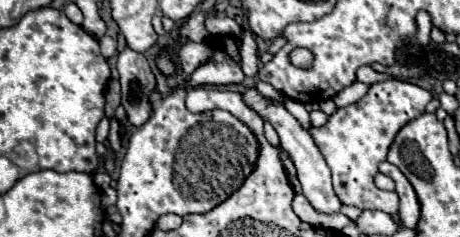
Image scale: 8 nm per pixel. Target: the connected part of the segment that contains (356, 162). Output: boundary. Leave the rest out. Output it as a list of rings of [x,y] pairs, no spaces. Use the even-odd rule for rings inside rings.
[[[385,80],[371,86],[367,96],[359,102],[339,108],[323,128],[311,128],[311,136],[325,156],[327,166],[333,172],[333,190],[343,204],[355,206],[363,200],[397,200],[395,192],[383,192],[373,184],[377,166],[387,158],[389,146],[393,144],[397,132],[417,116],[425,112],[425,106],[431,100],[431,92],[419,88],[417,84],[403,80]]]

